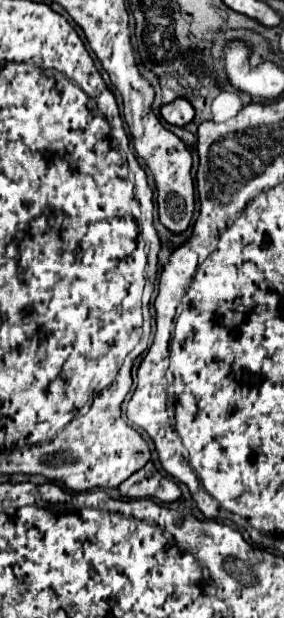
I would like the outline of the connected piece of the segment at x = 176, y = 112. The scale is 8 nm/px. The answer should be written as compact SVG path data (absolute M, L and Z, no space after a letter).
M180 97L174 103L164 105L160 113L170 125L178 125L178 127L184 127L194 119L194 107L184 97Z

